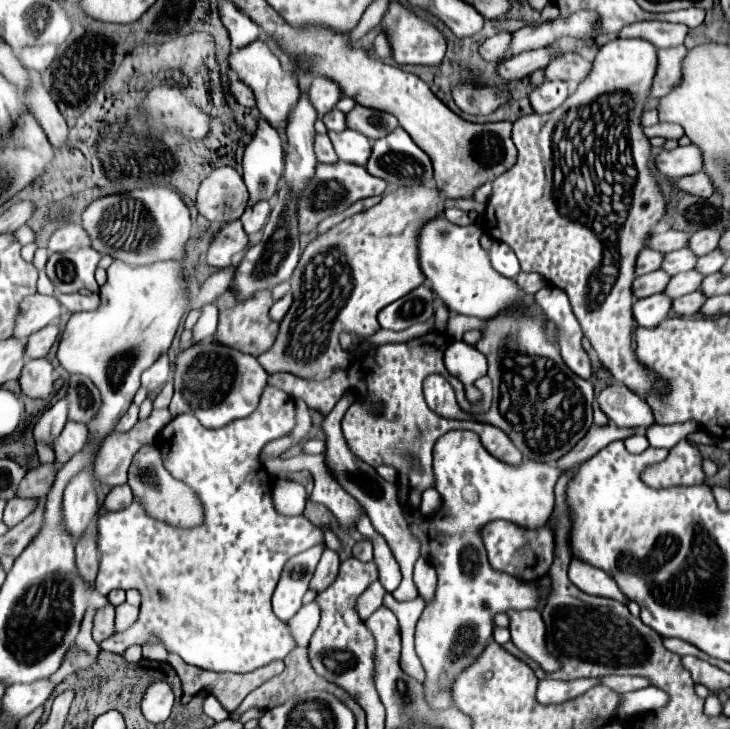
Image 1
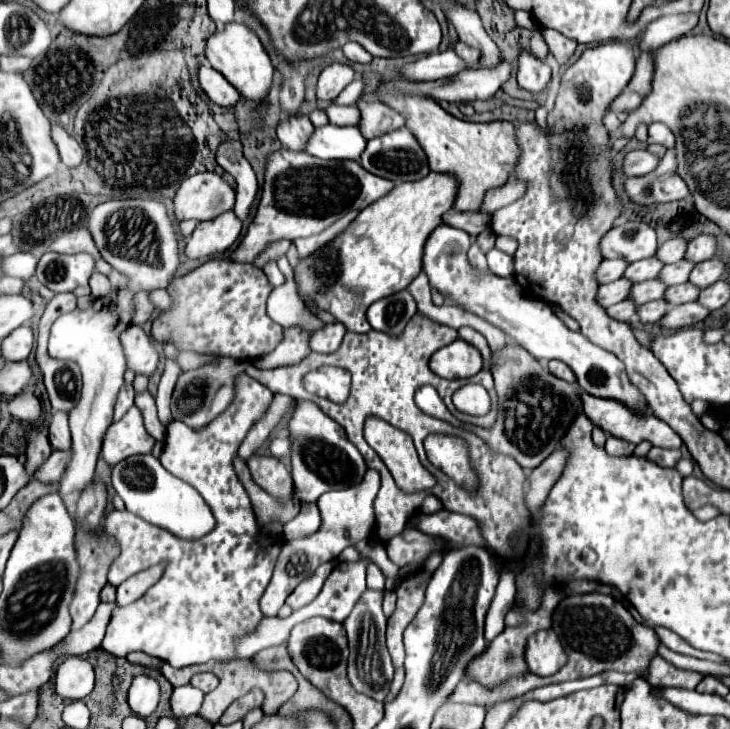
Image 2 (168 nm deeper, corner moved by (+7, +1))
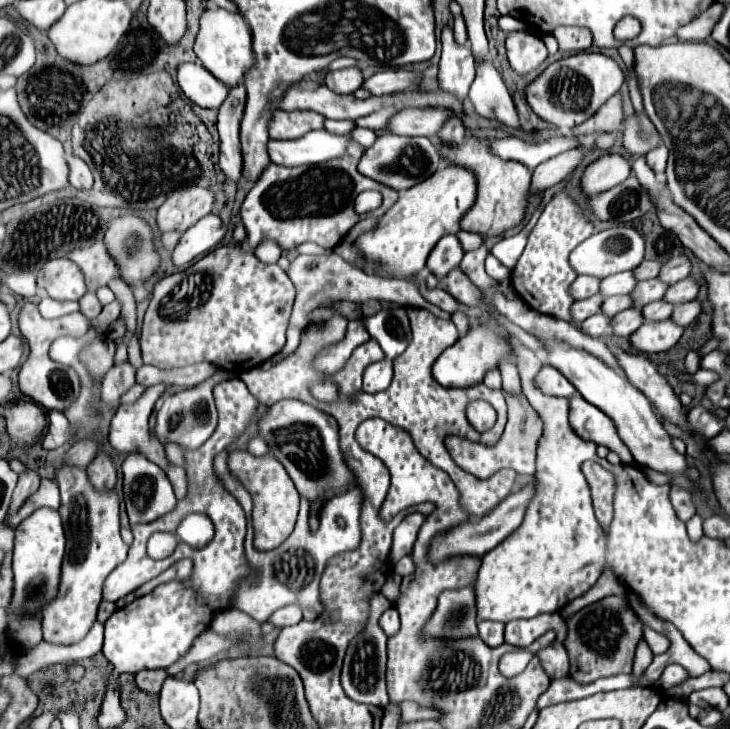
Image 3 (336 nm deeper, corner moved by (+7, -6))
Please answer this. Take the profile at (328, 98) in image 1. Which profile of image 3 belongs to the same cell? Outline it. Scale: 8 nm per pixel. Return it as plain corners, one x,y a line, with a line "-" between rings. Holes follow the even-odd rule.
351,66
351,68
343,68
343,70
329,72
325,76
325,84
333,92
337,92
337,94
353,94
363,84
361,68
359,66

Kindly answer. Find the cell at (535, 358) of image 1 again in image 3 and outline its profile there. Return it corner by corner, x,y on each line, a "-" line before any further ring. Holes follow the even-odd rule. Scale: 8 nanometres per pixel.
507,396
507,406
509,406
509,420
501,440
495,446
483,446
483,444
469,442
457,436
453,438
449,436
445,440
445,446
451,458
469,474
475,474
477,478
489,478
501,468
513,468
517,474
529,474
529,476
535,474
535,450
537,450
537,440
541,438
541,432
543,432
543,422
525,398

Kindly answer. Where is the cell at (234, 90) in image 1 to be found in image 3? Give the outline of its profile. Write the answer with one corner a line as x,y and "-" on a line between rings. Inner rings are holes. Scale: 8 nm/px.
200,59
177,68
177,84
181,92
201,108
219,108
227,98
227,86
217,80

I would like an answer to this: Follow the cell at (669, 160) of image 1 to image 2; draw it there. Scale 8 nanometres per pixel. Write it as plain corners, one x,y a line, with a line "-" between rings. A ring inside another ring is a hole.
631,151
627,153
625,157
625,163
623,163
623,171
625,175
645,175
647,171
653,171
657,169
661,157
649,153
649,151

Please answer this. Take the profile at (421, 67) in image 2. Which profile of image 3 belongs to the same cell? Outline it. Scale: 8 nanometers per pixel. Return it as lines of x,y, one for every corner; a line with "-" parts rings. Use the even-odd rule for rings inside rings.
383,70
373,74
369,80
363,82
363,90
371,92
373,96
383,96
383,94
391,94
397,90
407,88
409,84
417,82
419,74
415,72
405,72
405,70

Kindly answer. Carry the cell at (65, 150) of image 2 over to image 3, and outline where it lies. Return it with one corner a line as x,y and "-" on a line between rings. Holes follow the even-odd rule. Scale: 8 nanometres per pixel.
71,156
69,158
69,168
71,168
69,182
71,182
73,188
77,188
77,190
89,190
93,186
93,174
91,174
89,166
81,158

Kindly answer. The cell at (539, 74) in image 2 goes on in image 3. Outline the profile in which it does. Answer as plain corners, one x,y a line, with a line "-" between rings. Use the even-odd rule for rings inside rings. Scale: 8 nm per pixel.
529,30
509,32
505,46
507,46
507,58
511,62
511,68
521,74
535,70
547,58
547,48
541,36
535,36

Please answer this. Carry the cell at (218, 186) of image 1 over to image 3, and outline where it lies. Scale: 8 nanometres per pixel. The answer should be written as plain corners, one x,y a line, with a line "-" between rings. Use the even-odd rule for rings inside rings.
187,186
173,192
157,208
157,228
161,232
185,232
193,222
207,216
213,206
213,192
199,186

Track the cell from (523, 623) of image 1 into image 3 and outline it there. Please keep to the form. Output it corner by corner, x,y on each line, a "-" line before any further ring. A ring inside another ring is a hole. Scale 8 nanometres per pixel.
557,640
539,652
539,658
543,662
543,668
547,670
547,674
551,678
563,678
569,674
569,658
567,658
567,650
563,644
559,644

